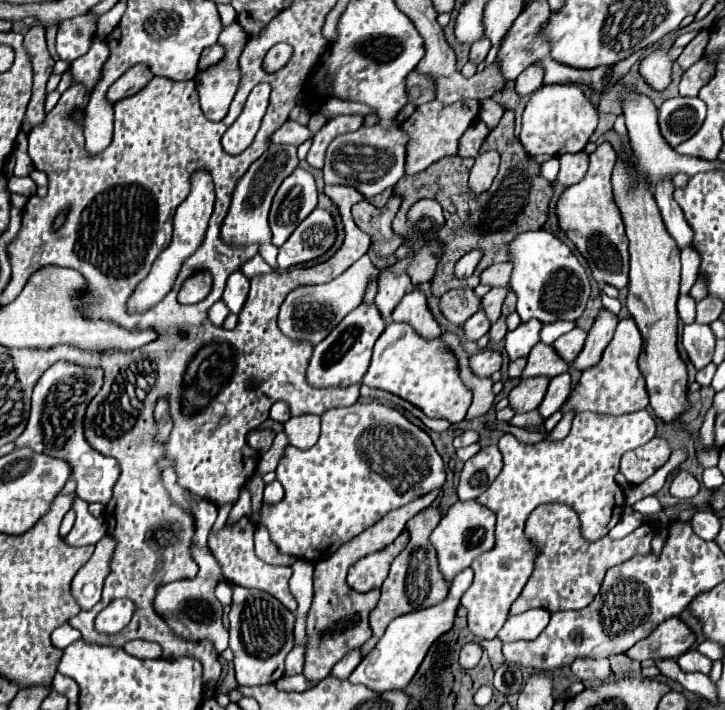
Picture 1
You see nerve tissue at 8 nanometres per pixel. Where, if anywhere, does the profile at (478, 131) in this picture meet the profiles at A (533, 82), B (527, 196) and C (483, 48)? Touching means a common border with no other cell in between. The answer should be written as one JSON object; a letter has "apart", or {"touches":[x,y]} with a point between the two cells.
{"A":"apart","B":{"touches":[482,142]},"C":"apart"}

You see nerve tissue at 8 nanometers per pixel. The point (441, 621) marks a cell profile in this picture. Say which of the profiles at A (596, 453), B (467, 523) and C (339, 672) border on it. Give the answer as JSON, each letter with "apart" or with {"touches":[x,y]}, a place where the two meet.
{"A":{"touches":[469,586]},"B":{"touches":[459,572]},"C":{"touches":[354,669]}}

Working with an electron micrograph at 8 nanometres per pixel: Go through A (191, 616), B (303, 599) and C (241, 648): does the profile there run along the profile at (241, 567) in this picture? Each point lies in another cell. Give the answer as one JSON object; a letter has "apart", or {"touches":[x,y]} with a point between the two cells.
{"A":{"touches":[214,557]},"B":{"touches":[290,590]},"C":{"touches":[266,592]}}

